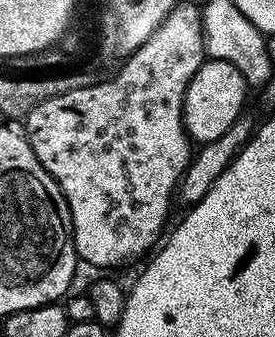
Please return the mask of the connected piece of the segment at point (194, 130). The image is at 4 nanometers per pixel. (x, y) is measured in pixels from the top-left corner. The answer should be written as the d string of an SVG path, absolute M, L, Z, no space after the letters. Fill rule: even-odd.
M204 59L203 65L193 74L183 99L183 124L187 135L196 145L202 146L221 138L239 116L244 115L249 85L237 67L229 62Z

